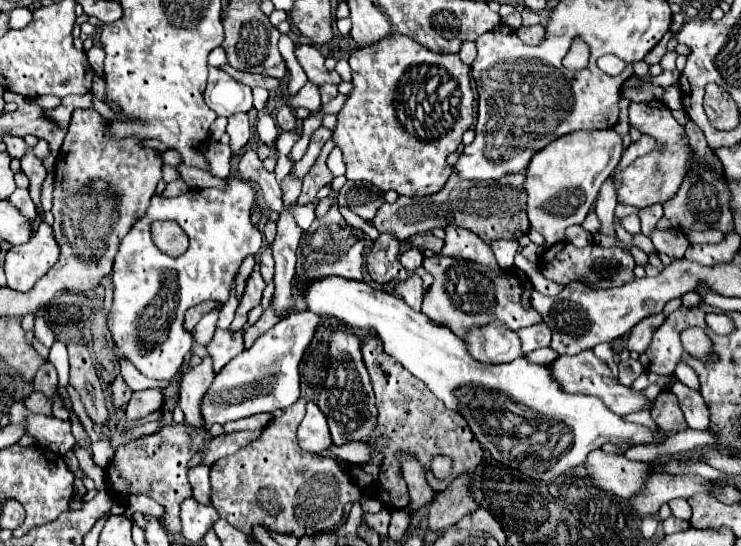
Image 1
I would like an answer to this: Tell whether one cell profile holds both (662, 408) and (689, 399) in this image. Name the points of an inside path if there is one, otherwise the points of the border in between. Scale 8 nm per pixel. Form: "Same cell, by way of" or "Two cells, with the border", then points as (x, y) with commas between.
Two cells, with the border (669, 388), (671, 392), (673, 392), (677, 396), (680, 408), (684, 413), (686, 422), (688, 423), (689, 427)

